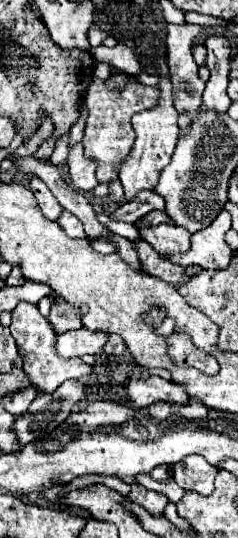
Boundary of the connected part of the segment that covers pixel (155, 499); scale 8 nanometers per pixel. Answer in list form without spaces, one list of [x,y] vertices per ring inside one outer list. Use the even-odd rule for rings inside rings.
[[[139,484],[133,486],[129,498],[131,498],[131,502],[139,502],[139,506],[143,506],[145,510],[151,510],[151,514],[155,514],[157,518],[163,516],[165,506],[169,504],[167,496],[163,496],[159,492],[153,492],[153,490],[147,490],[147,488],[139,486]]]

